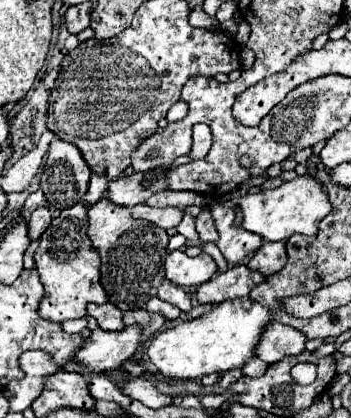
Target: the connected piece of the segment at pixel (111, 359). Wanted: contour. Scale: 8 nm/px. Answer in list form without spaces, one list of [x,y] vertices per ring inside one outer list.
[[[138,324],[120,332],[106,332],[102,328],[92,330],[84,348],[76,354],[76,362],[88,366],[90,372],[110,372],[134,356],[142,344],[142,328]]]

